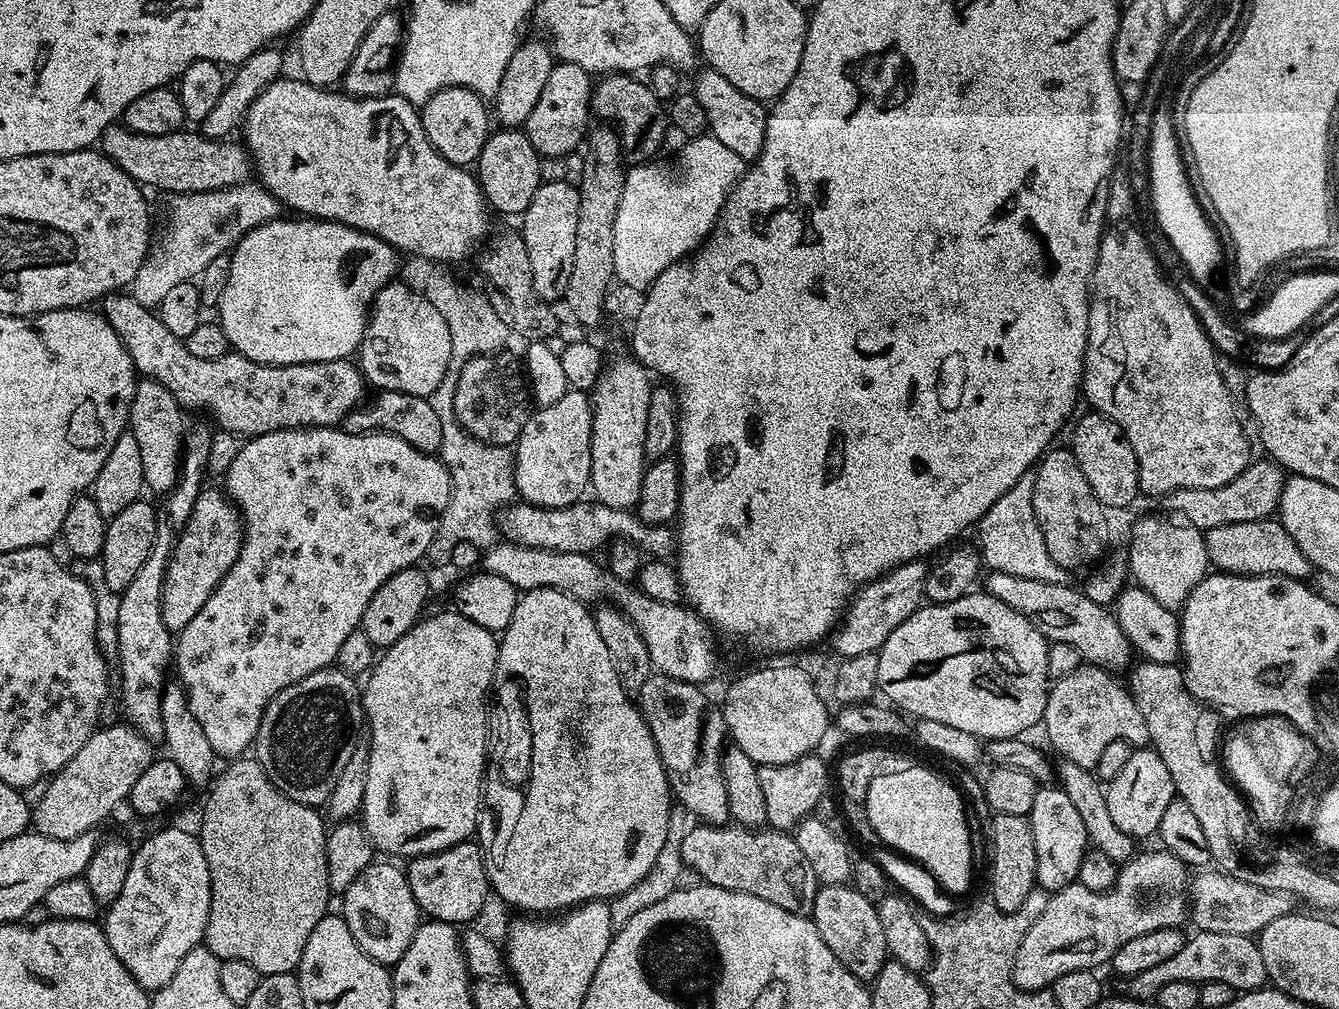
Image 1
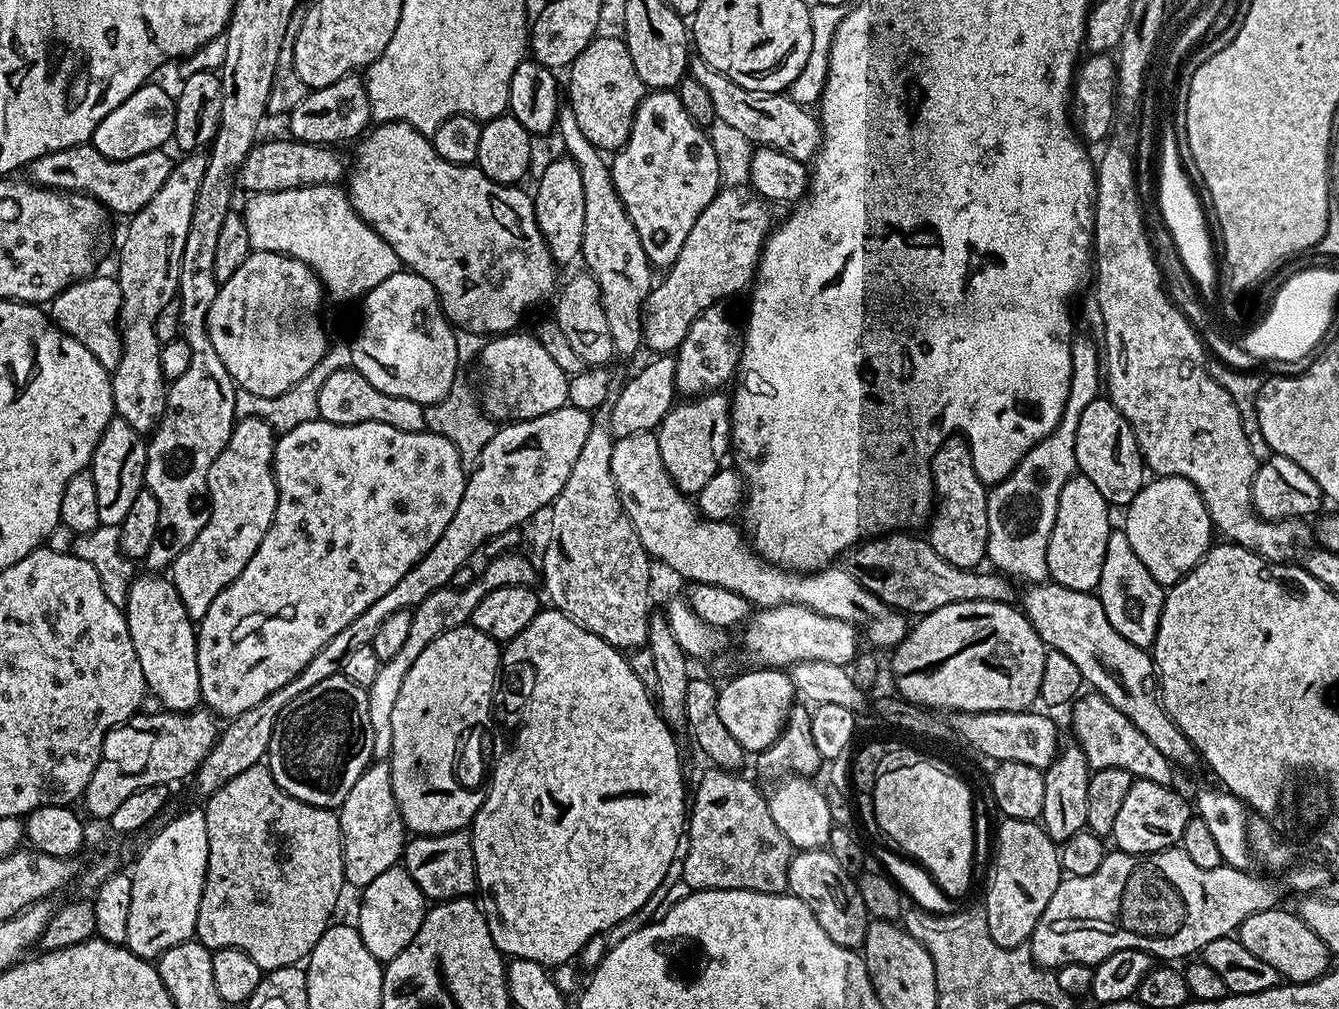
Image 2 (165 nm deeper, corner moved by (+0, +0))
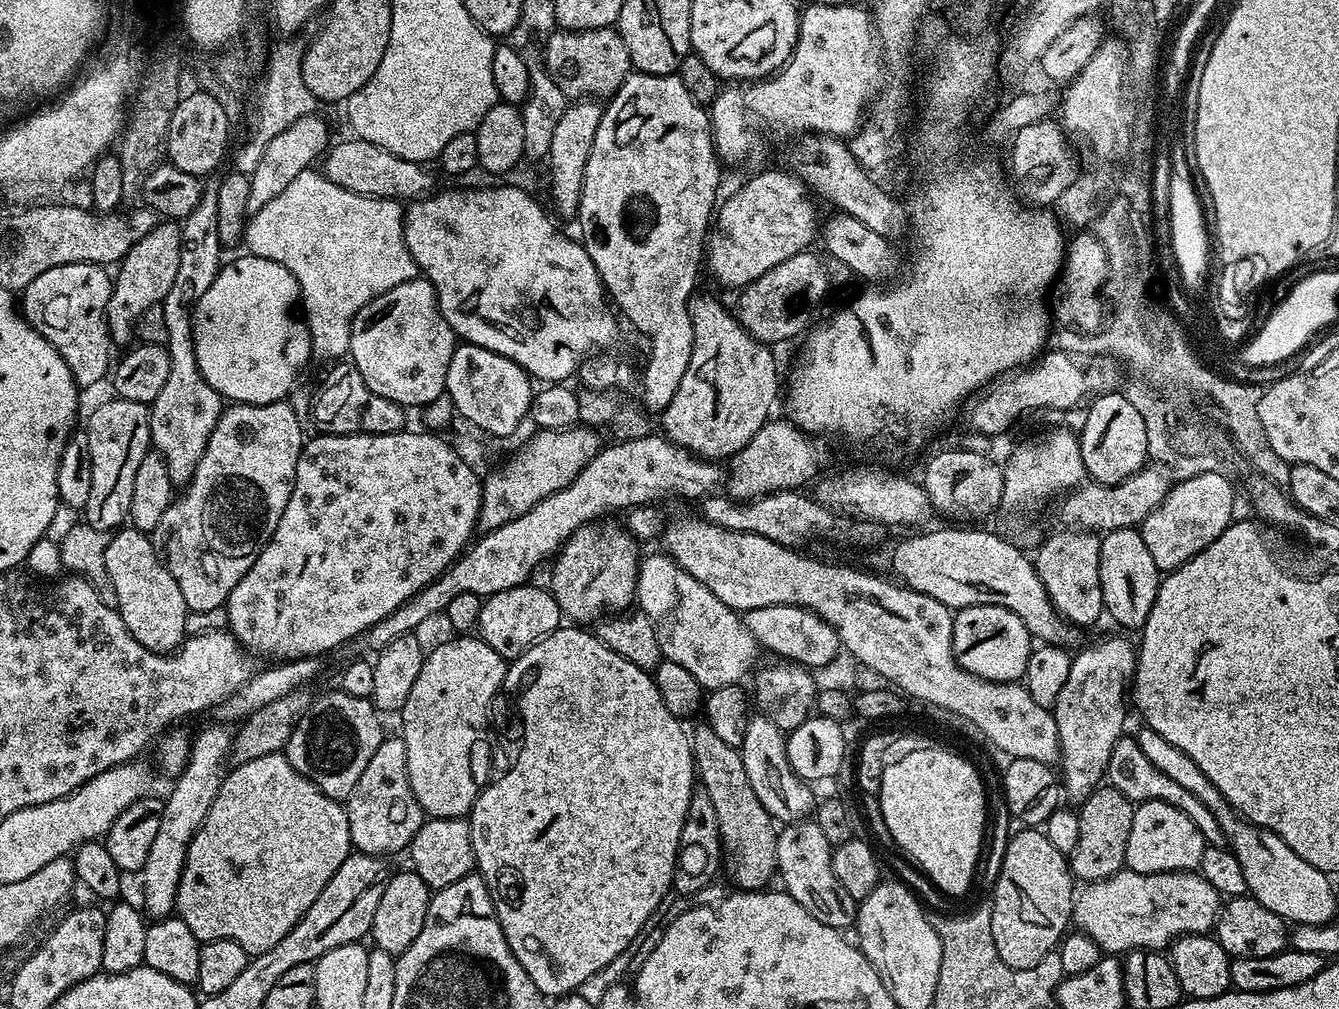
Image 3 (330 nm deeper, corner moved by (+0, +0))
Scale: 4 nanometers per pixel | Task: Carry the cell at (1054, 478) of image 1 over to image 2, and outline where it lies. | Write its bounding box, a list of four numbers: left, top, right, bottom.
[1046,474,1114,593]

